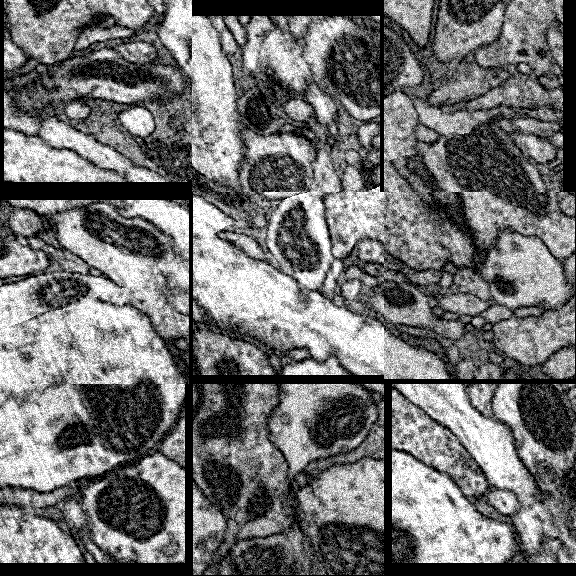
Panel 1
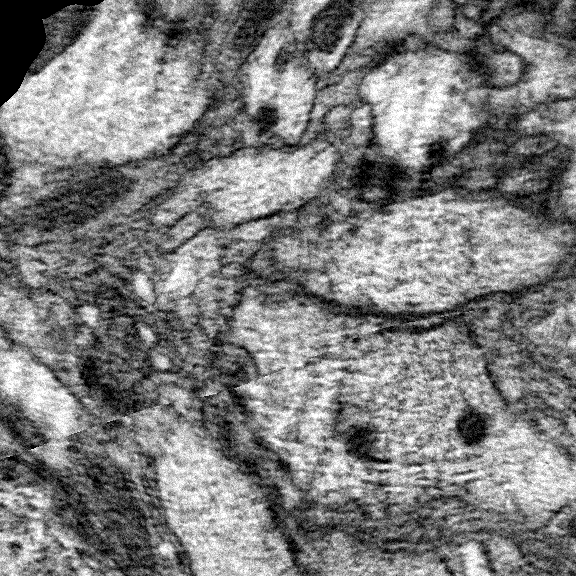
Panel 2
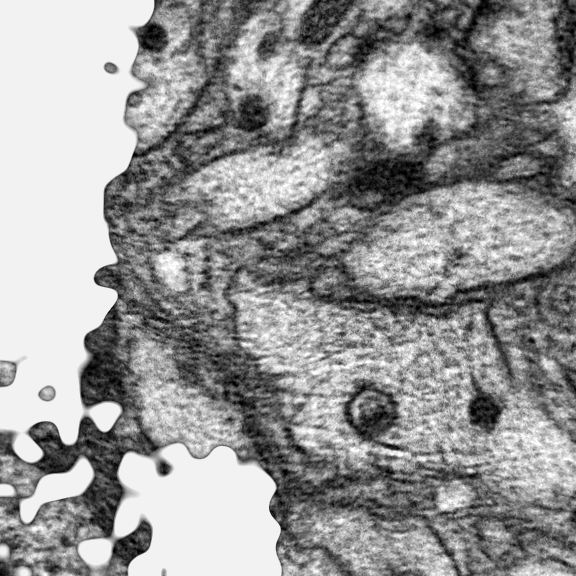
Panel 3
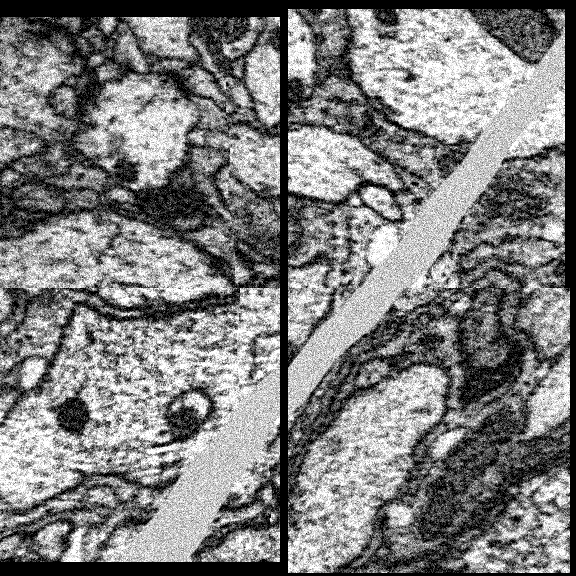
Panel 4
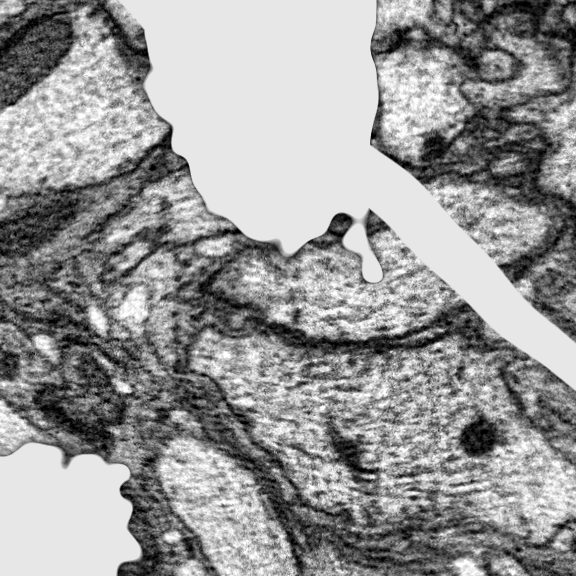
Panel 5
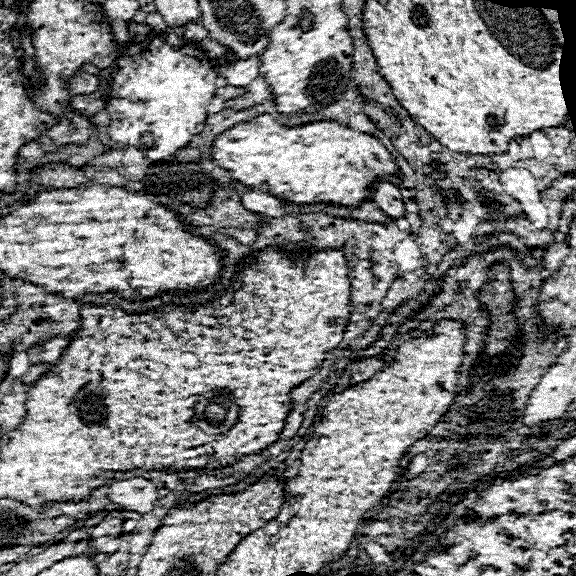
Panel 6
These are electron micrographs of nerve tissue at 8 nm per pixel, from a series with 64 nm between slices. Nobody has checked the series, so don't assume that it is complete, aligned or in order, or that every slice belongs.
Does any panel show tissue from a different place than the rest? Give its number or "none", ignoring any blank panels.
1

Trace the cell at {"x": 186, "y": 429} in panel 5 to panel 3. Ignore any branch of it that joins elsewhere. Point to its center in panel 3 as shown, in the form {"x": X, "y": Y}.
{"x": 212, "y": 383}

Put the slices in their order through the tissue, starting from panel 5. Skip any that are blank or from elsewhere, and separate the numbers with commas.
5, 2, 4, 3, 6

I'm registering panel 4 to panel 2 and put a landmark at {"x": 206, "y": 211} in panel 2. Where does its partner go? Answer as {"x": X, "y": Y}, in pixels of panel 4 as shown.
{"x": 367, "y": 190}

